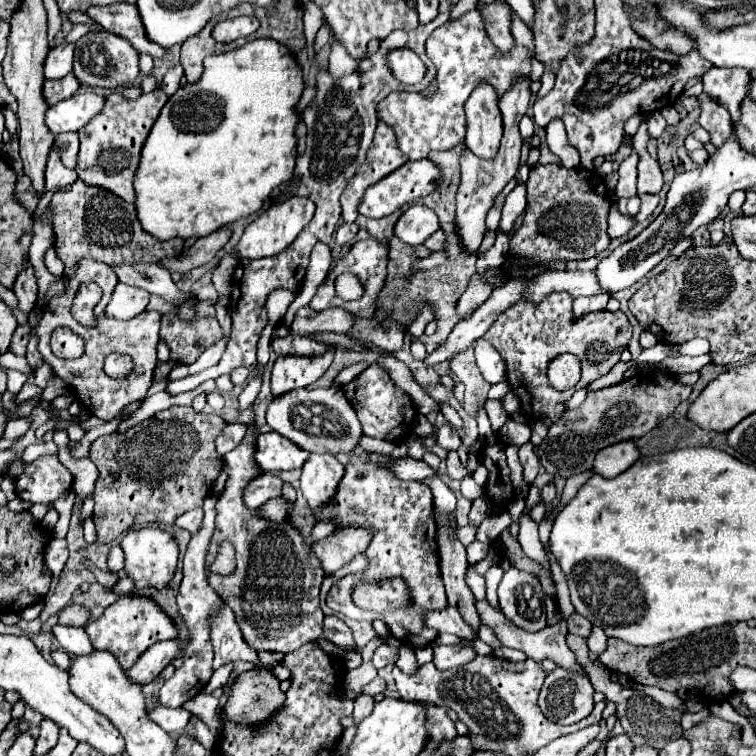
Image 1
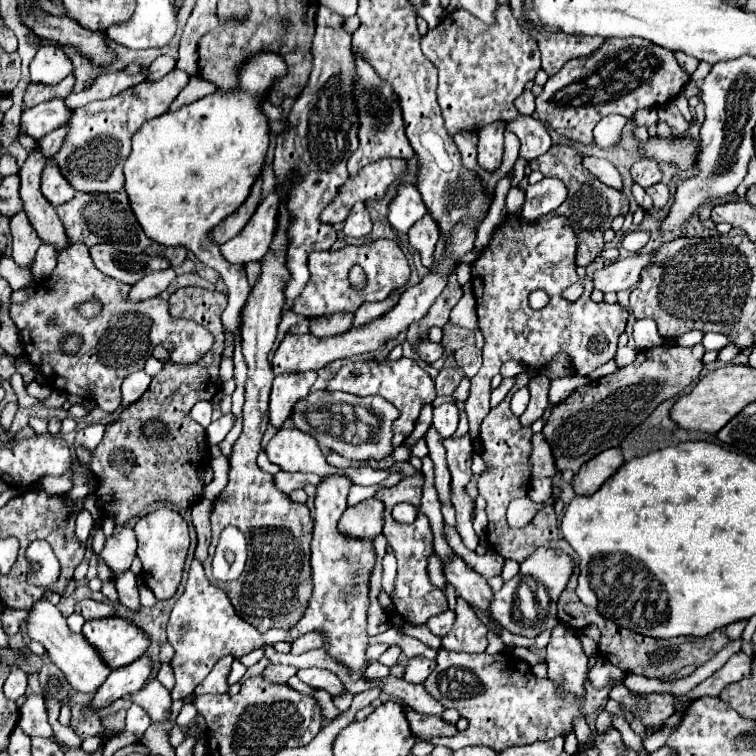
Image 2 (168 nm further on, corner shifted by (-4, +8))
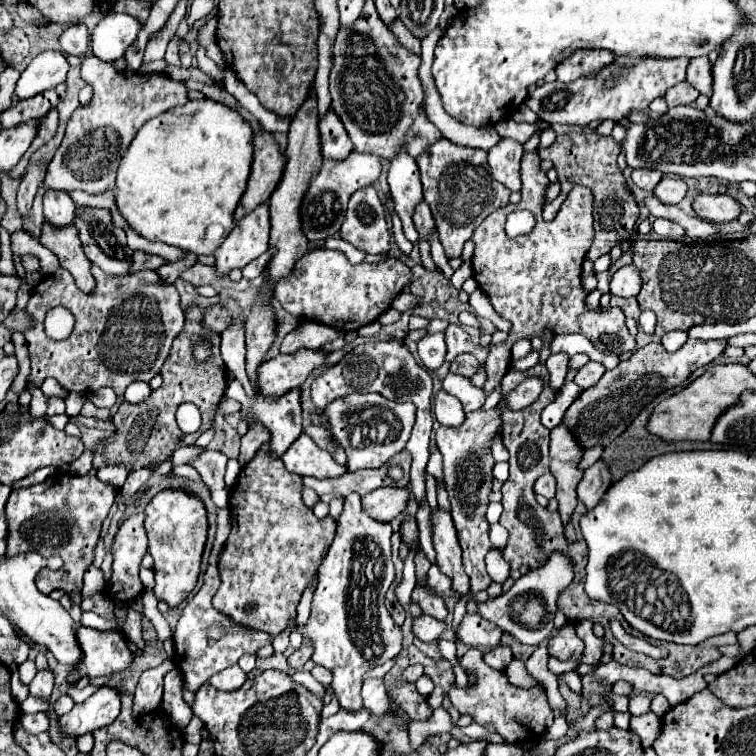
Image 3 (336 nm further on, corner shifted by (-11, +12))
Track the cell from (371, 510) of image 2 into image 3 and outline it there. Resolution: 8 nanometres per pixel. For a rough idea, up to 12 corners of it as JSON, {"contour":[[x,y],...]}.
{"contour":[[385,486],[363,496],[363,510],[381,522],[405,512],[409,490]]}

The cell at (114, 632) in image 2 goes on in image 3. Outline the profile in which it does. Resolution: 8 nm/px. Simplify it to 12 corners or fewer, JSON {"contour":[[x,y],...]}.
{"contour":[[75,630],[83,660],[69,684],[109,676],[131,666],[133,654],[119,632]]}

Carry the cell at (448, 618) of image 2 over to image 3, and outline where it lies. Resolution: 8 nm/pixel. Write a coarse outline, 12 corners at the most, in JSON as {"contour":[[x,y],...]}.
{"contour":[[429,614],[413,618],[411,632],[421,642],[437,640],[445,622]]}

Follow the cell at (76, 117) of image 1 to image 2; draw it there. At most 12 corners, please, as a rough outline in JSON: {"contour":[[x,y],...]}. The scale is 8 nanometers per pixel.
{"contour":[[46,100],[24,110],[20,130],[40,140],[66,126],[72,108]]}

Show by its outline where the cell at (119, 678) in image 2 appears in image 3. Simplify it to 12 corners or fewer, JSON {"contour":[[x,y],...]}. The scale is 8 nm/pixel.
{"contour":[[101,686],[59,718],[59,730],[77,738],[119,716],[119,690]]}

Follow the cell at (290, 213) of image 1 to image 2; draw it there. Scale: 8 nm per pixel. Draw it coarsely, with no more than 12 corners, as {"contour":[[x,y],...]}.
{"contour":[[272,192],[236,238],[220,246],[230,264],[260,260],[276,236]]}

